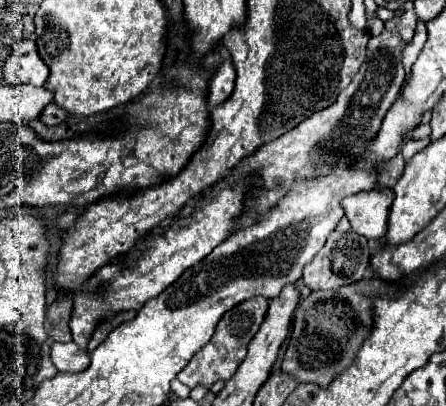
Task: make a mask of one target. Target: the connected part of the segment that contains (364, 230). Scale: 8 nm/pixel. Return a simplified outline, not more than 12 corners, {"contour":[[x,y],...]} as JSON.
{"contour":[[380,188],[344,198],[354,232],[382,240],[394,202]]}

